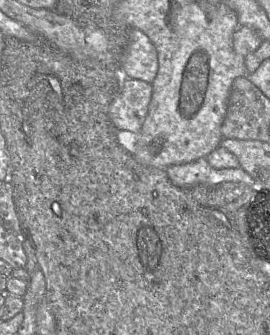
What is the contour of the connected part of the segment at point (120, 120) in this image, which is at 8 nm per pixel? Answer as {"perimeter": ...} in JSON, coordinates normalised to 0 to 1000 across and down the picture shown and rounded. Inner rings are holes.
{"perimeter":[[[456,233],[448,260],[404,319],[404,349],[437,388],[515,400],[548,337],[563,251]]]}

